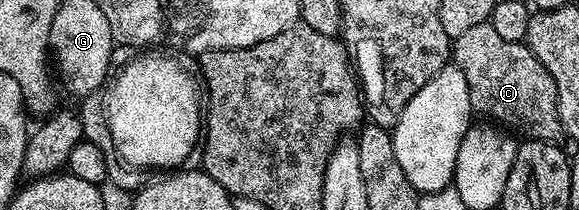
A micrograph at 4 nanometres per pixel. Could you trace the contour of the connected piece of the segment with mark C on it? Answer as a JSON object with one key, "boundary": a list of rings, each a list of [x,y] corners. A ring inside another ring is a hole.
{"boundary":[[[486,22],[471,26],[471,30],[455,37],[451,44],[451,60],[463,70],[463,78],[467,78],[474,113],[490,116],[493,119],[490,121],[525,140],[557,142],[562,139],[555,82],[528,44],[503,42],[502,36]]]}

